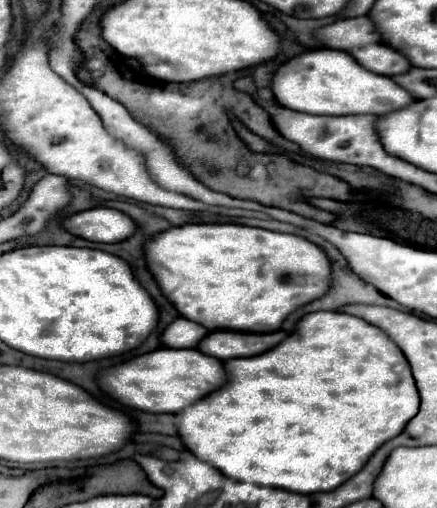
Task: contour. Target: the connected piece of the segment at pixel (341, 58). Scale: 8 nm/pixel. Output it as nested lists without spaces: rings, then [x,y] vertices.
[[[333,48],[307,50],[289,62],[285,62],[275,78],[273,78],[273,94],[275,100],[297,112],[307,114],[329,114],[329,116],[345,116],[345,114],[375,114],[383,116],[395,110],[401,110],[413,102],[413,96],[395,84],[391,78],[381,74],[373,74],[365,70],[351,54]]]

